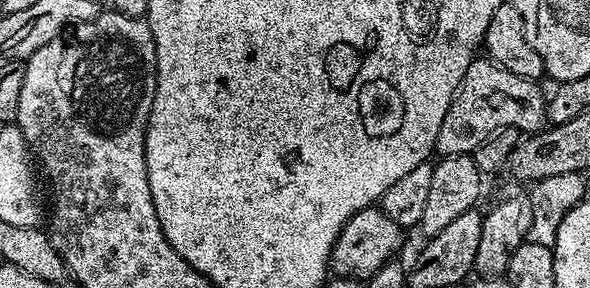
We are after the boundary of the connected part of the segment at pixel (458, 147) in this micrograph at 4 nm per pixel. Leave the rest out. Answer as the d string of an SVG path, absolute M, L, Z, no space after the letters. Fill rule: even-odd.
M487 58L472 60L450 110L446 110L446 118L442 118L436 139L436 152L441 157L467 156L482 146L482 142L486 142L494 130L503 128L517 128L521 134L541 131L546 124L546 92L540 86L535 80L510 74L510 70L498 67Z

